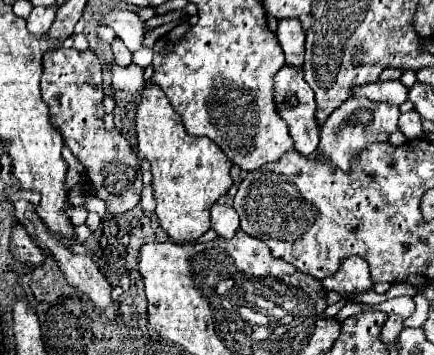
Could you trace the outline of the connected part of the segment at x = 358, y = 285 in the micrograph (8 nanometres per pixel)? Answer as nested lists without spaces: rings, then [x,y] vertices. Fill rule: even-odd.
[[[349,257],[341,263],[341,269],[329,277],[325,277],[323,287],[337,291],[343,299],[332,306],[325,309],[324,314],[326,317],[336,315],[343,305],[351,303],[353,295],[365,293],[369,289],[373,289],[373,281],[369,277],[369,265],[361,259],[361,257]]]

